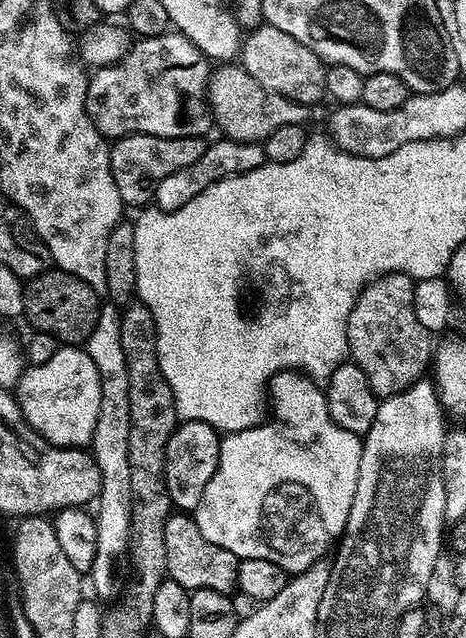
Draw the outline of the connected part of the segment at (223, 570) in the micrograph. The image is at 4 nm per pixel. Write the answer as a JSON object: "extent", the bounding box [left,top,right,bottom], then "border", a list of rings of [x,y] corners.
{"extent":[166,513,240,592],"border":[[[174,513],[166,523],[166,565],[167,578],[178,581],[188,592],[210,589],[231,592],[237,586],[240,563],[234,553],[206,541],[202,529],[198,529],[195,518],[188,513]]]}

